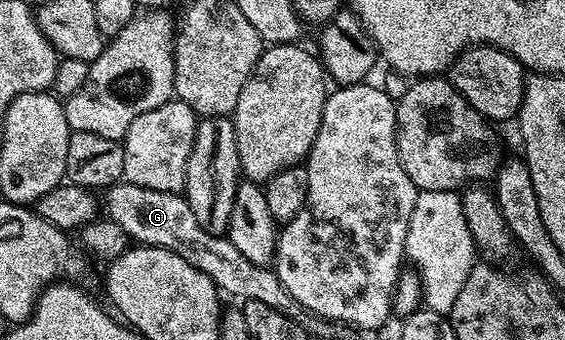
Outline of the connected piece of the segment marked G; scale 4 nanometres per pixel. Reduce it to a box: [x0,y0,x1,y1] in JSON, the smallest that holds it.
[102,183,297,315]

